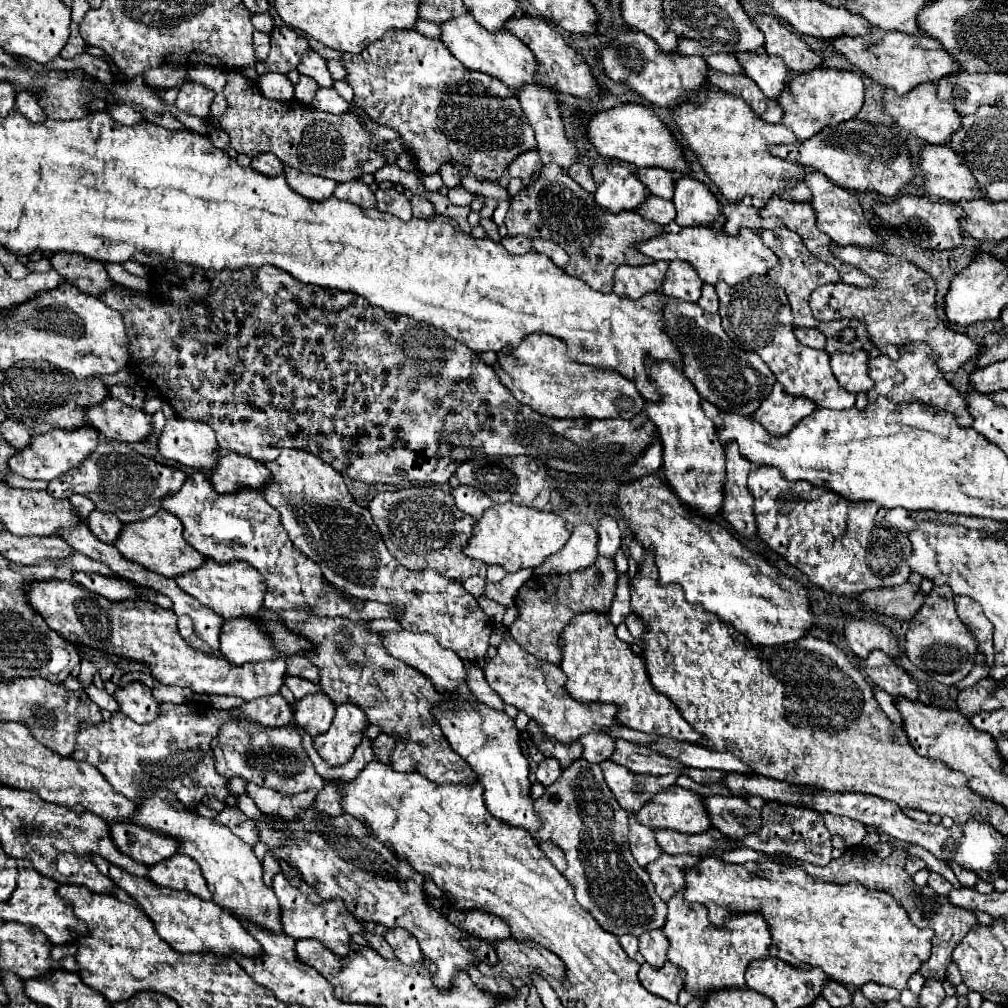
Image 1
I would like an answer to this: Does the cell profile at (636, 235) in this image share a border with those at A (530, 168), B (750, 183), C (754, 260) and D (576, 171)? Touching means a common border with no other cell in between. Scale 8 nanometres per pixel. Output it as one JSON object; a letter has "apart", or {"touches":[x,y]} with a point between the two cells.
{"A":{"touches":[536,179]},"B":"apart","C":{"touches":[644,241]},"D":{"touches":[578,183]}}

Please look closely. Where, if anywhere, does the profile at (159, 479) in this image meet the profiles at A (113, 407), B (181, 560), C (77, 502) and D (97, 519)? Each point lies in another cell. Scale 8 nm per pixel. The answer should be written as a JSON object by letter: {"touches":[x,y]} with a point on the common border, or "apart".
{"A":{"touches":[115,440]},"B":{"touches":[143,518]},"C":{"touches":[83,495]},"D":{"touches":[110,514]}}

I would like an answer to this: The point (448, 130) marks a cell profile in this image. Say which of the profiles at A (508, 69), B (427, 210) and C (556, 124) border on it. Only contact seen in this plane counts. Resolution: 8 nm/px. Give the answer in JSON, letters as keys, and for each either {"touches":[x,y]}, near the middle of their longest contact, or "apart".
{"A":{"touches":[477,71]},"B":"apart","C":{"touches":[528,122]}}

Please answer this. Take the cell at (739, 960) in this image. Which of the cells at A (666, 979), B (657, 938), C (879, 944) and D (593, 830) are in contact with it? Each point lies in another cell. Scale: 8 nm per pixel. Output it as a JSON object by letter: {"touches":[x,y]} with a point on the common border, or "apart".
{"A":{"touches":[681,969]},"B":{"touches":[667,941]},"C":{"touches":[730,916]},"D":{"touches":[666,915]}}

